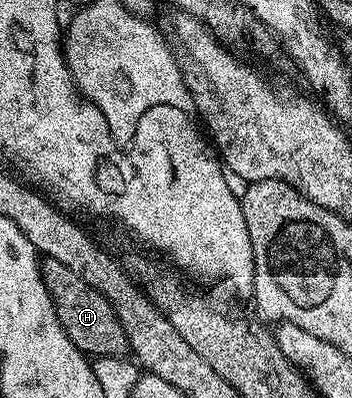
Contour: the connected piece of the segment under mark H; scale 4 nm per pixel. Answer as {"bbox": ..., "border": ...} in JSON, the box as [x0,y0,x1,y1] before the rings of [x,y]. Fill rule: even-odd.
{"bbox":[40,257,128,358],"border":[[[43,257],[40,265],[44,288],[48,288],[48,296],[56,308],[56,316],[68,340],[72,340],[78,350],[94,358],[116,358],[125,355],[128,350],[126,333],[109,300],[96,292],[96,288],[88,285],[76,272],[72,272],[68,264]]]}

